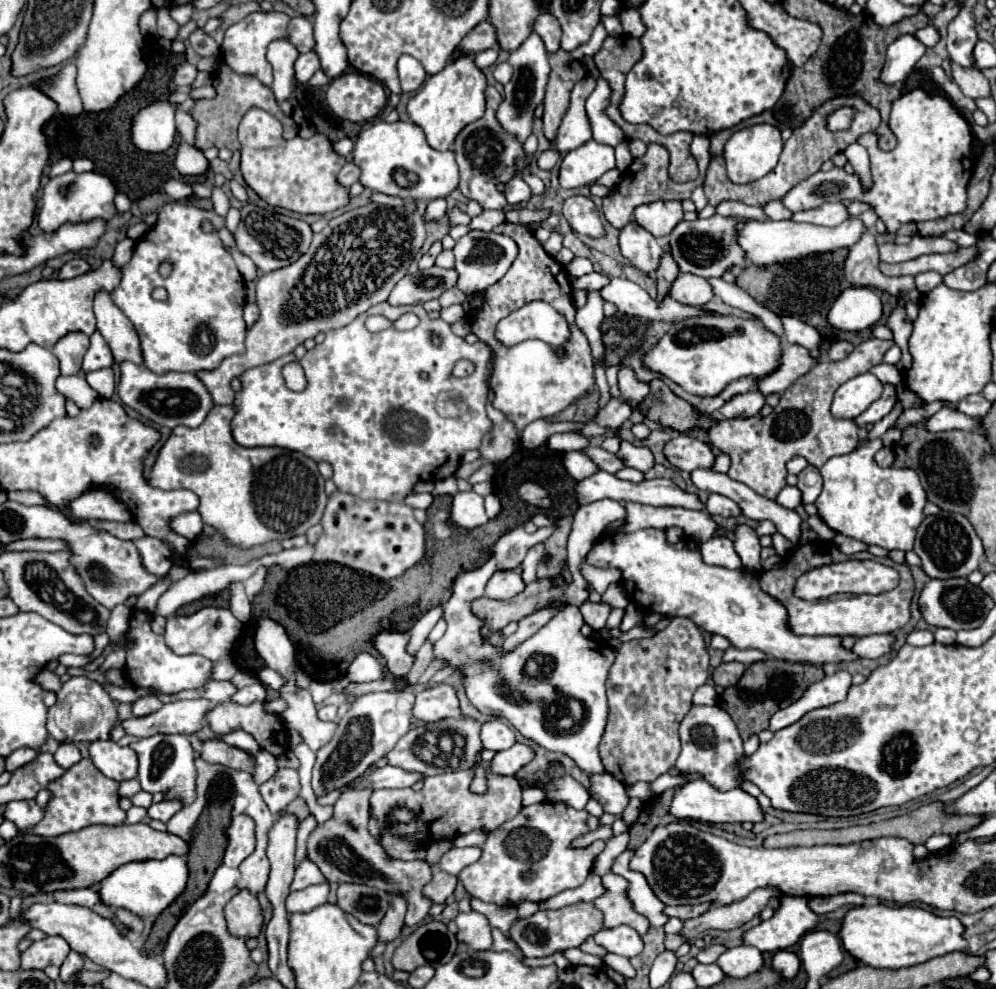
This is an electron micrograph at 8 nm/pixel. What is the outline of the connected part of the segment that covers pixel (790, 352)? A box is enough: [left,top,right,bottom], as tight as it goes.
[757,344,819,396]

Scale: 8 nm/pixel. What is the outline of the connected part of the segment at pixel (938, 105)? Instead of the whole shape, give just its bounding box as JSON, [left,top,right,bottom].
[783,88,977,234]

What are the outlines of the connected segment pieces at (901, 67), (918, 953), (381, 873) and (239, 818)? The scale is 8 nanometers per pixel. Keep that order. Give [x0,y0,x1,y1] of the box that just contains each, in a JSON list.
[[881,34,925,84],[841,906,965,968],[307,790,431,926],[223,814,255,868]]

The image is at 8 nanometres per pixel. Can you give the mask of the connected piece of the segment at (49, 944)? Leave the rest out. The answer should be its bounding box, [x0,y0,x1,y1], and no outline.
[21,936,71,970]

